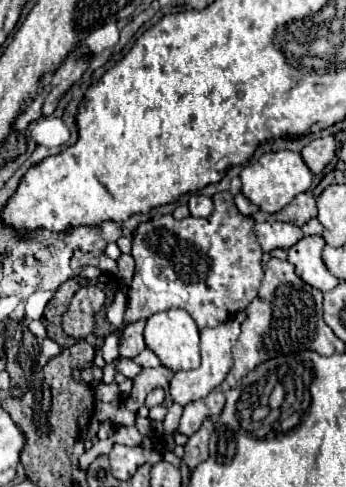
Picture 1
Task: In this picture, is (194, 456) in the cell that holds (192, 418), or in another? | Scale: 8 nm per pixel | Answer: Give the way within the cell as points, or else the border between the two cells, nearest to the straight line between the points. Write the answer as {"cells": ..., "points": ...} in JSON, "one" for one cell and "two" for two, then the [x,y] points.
{"cells":"two","points":[[189,436],[194,435],[202,426],[202,423],[207,418],[210,418]]}

